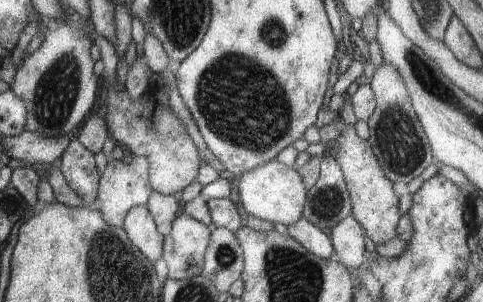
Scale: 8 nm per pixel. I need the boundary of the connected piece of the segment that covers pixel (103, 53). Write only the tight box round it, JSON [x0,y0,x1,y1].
[86,19,203,195]

